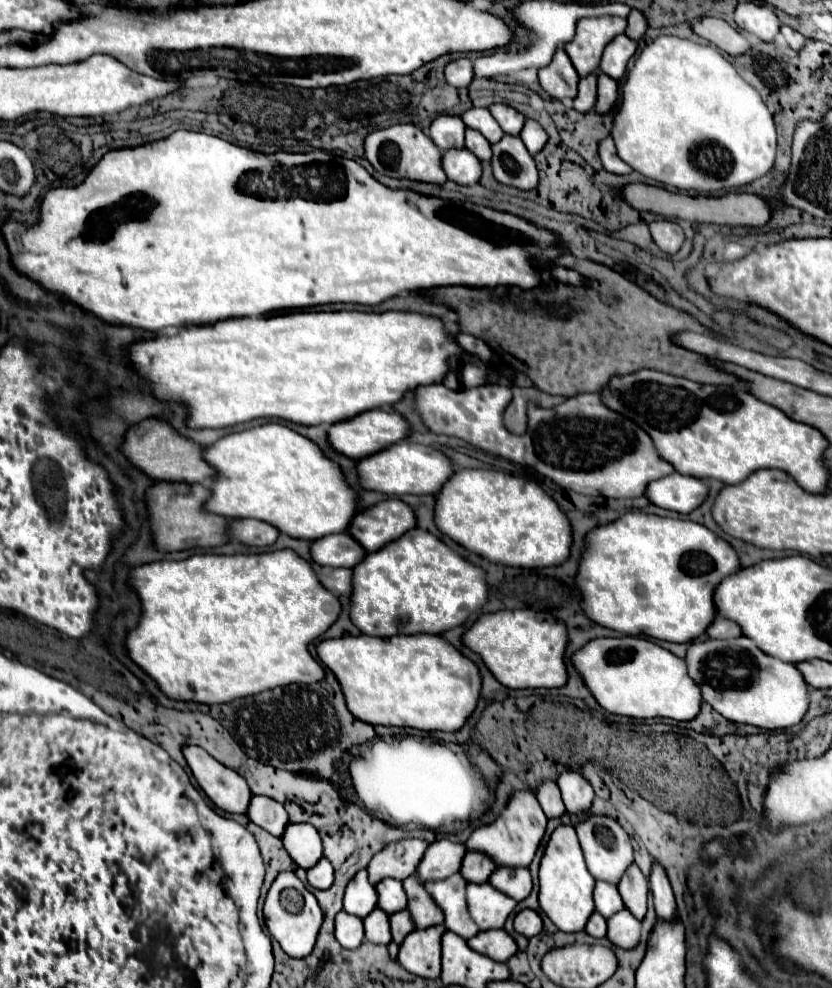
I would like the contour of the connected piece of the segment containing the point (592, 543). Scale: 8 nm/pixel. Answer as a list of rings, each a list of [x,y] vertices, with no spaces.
[[[625,513],[621,519],[593,529],[587,537],[587,551],[577,573],[577,587],[585,597],[585,613],[599,625],[625,635],[649,635],[673,643],[689,643],[707,633],[715,621],[717,585],[741,569],[737,551],[701,523],[669,519],[649,513]]]

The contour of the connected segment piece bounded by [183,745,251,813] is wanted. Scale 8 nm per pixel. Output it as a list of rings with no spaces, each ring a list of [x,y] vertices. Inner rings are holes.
[[[183,745],[183,755],[199,787],[219,809],[229,813],[245,813],[251,789],[239,773],[227,769],[197,745]]]

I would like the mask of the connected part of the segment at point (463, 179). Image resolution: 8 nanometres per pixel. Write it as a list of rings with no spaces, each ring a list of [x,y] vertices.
[[[465,147],[443,151],[443,169],[447,177],[459,185],[475,185],[483,175],[481,159]]]

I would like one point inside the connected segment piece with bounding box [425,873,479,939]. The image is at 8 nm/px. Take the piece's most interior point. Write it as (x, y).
(450, 894)

